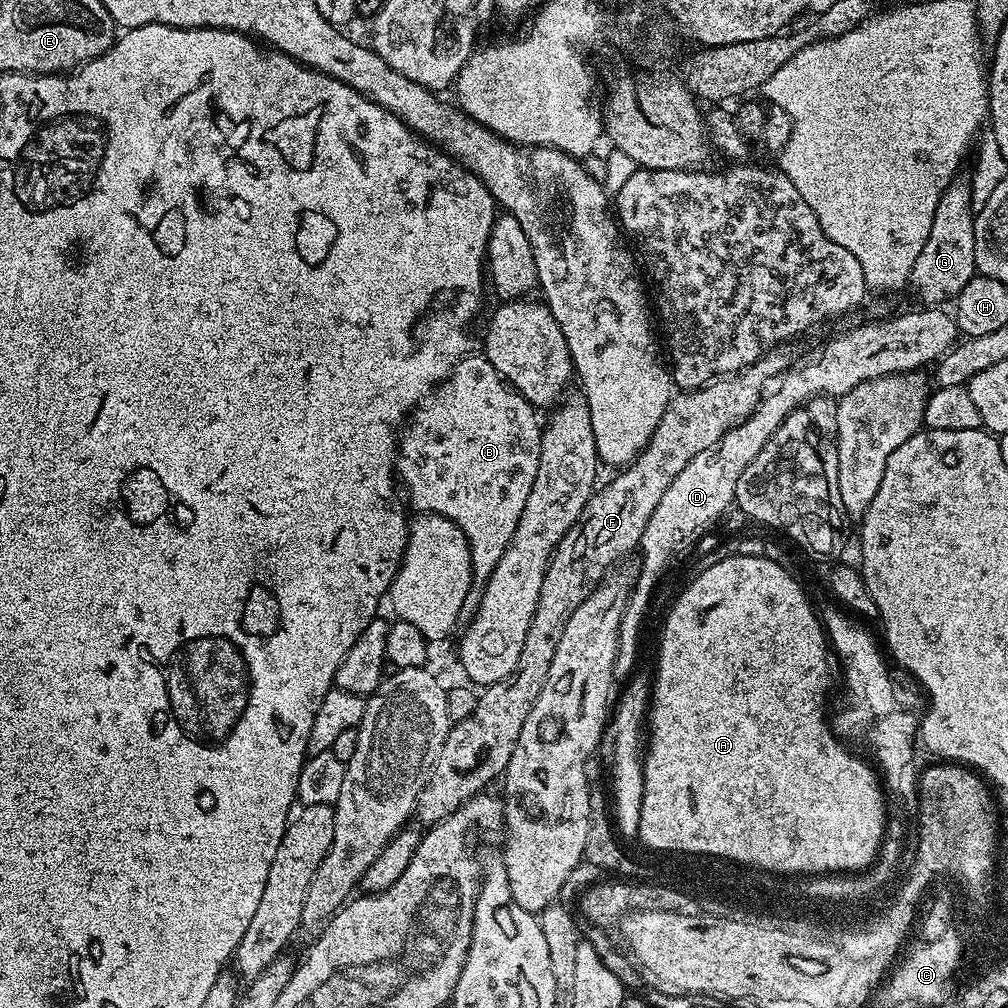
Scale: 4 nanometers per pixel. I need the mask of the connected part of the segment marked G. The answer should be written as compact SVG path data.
M957 178L946 186L942 198L938 198L938 208L934 210L934 222L930 222L930 238L918 254L910 277L910 288L924 299L928 306L936 306L940 300L951 301L977 275L974 262L974 201L972 186L967 179Z

